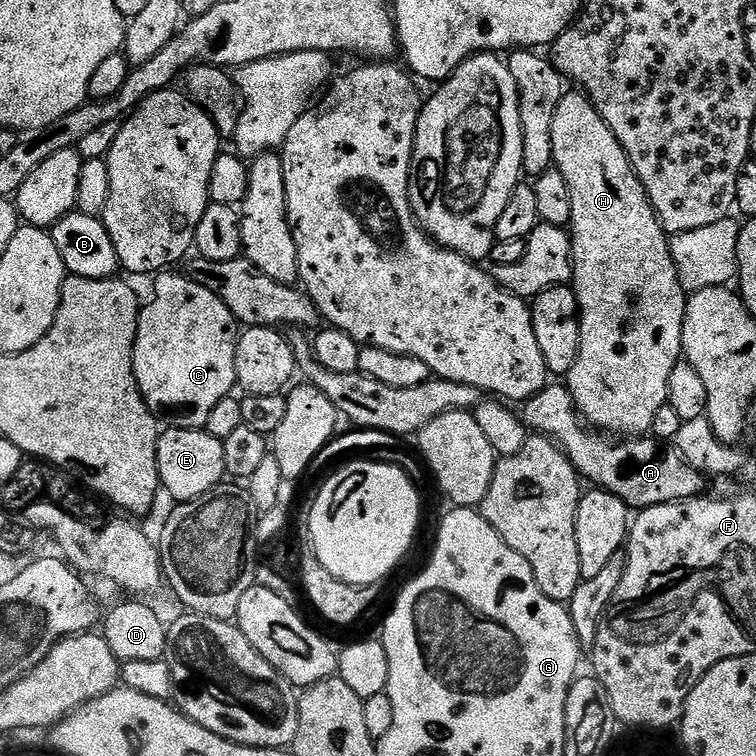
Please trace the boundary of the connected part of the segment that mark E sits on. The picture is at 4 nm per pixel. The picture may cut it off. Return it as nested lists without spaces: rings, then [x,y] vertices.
[[[165,427],[156,447],[160,483],[165,493],[173,496],[173,501],[183,502],[204,496],[217,487],[220,479],[225,479],[224,441],[214,438],[207,430],[199,428]]]

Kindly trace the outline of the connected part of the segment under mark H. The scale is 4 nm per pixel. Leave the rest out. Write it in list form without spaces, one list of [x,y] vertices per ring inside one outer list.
[[[565,91],[560,104],[554,110],[552,145],[554,146],[552,162],[555,171],[562,174],[562,178],[566,180],[566,186],[570,188],[570,214],[572,215],[572,223],[570,225],[570,235],[572,237],[572,278],[570,287],[576,293],[576,301],[580,307],[580,349],[578,350],[578,358],[566,377],[568,395],[572,397],[572,403],[577,413],[593,429],[599,430],[604,434],[621,432],[619,435],[624,438],[640,438],[645,434],[651,433],[654,414],[658,414],[658,410],[662,410],[662,406],[668,402],[670,370],[674,370],[674,366],[681,363],[684,351],[684,347],[682,346],[682,326],[684,325],[686,296],[680,287],[680,279],[672,261],[670,240],[664,229],[660,227],[656,212],[652,208],[652,203],[649,202],[648,196],[640,184],[640,179],[634,174],[634,170],[628,161],[628,156],[622,150],[618,138],[614,138],[610,126],[606,126],[606,122],[598,114],[598,110],[594,105],[588,101],[583,91]]]

